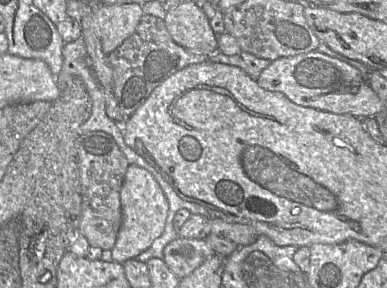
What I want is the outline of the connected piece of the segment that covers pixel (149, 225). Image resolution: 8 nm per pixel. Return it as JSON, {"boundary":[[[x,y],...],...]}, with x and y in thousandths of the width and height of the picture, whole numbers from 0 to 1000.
{"boundary":[[[336,569],[328,583],[310,698],[315,778],[287,882],[295,906],[320,913],[333,899],[349,899],[421,809],[437,712],[421,660],[395,608],[346,569]]]}

